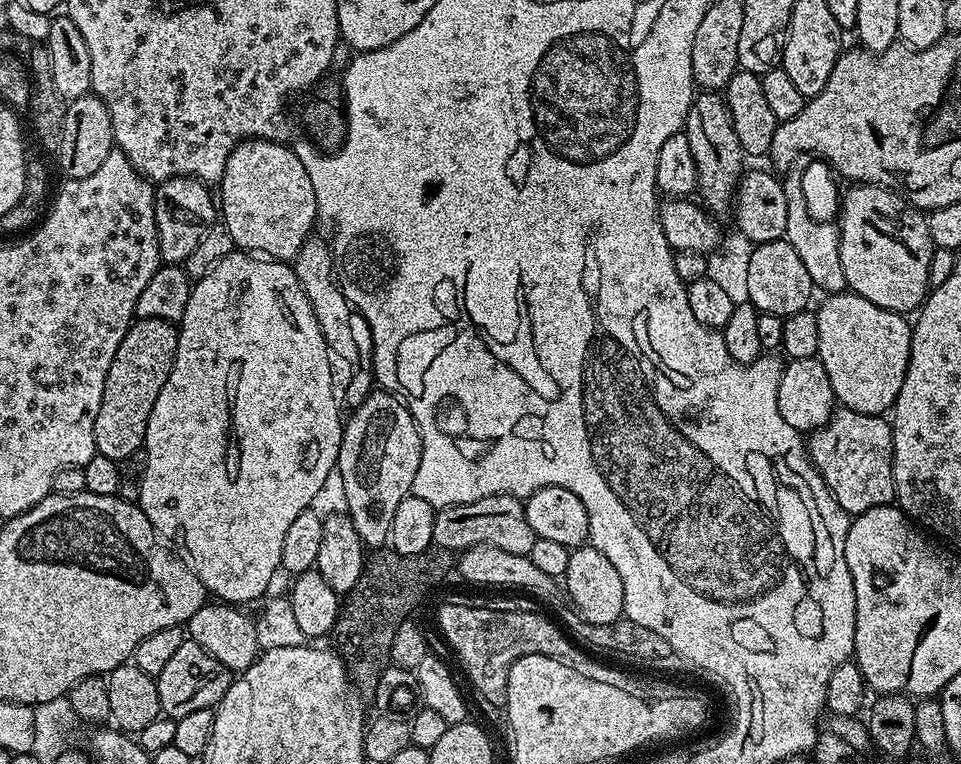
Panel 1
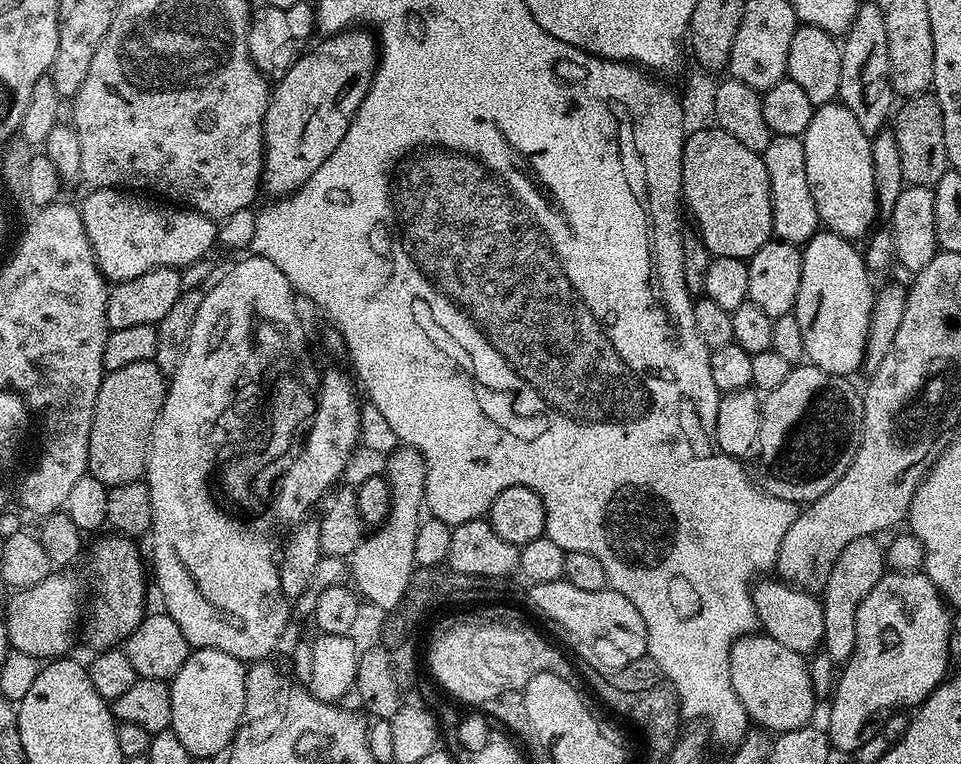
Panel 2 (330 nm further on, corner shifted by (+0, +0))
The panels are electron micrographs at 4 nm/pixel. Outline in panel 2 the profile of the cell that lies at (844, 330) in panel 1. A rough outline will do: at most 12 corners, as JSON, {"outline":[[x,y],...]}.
{"outline":[[853,241],[803,245],[794,314],[807,363],[861,371],[876,300]]}

